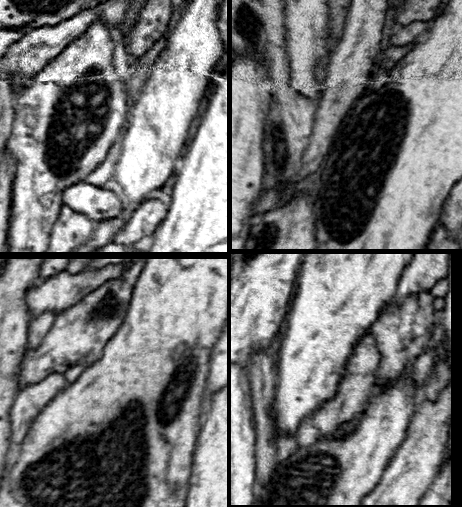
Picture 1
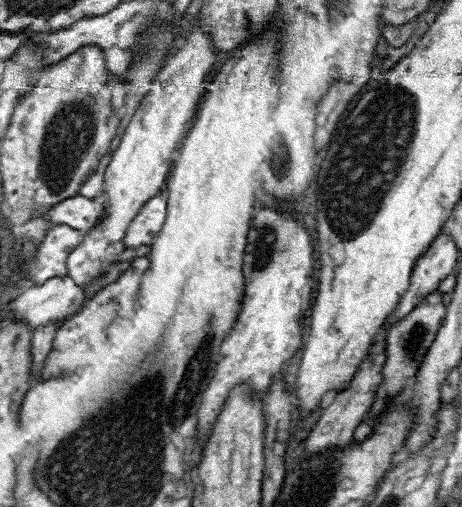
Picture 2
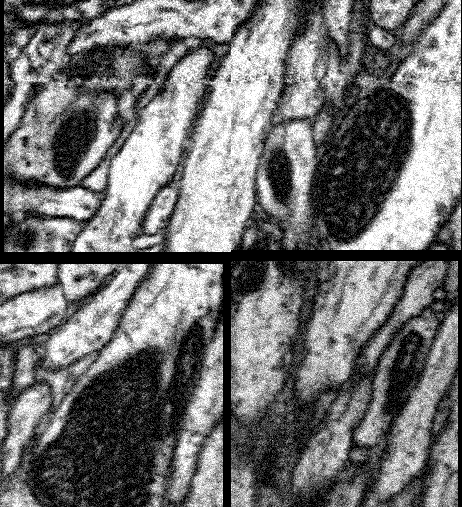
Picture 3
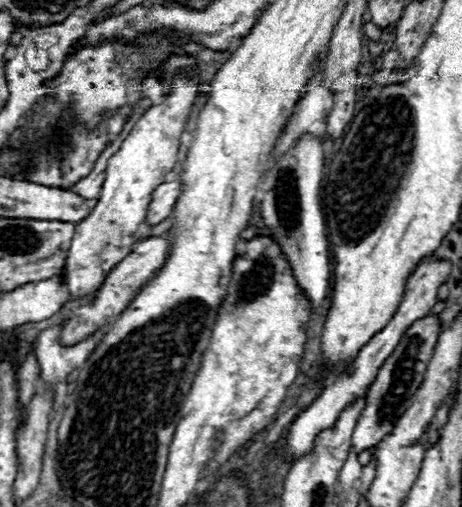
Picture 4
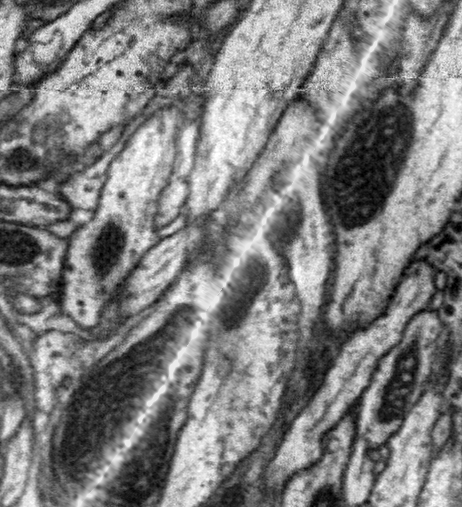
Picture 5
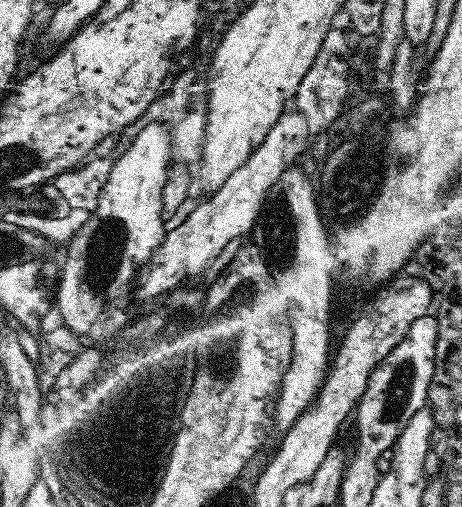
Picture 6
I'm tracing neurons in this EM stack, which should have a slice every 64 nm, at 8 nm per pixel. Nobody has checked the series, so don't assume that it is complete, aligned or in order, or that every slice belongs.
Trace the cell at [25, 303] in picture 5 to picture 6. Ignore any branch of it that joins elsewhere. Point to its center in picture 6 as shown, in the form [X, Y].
[15, 288]

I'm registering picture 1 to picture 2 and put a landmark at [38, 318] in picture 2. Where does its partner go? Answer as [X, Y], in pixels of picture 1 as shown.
[32, 319]

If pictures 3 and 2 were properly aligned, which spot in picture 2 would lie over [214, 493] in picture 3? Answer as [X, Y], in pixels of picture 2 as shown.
[226, 478]

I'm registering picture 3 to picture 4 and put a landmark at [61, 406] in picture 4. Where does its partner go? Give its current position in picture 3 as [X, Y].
[49, 416]

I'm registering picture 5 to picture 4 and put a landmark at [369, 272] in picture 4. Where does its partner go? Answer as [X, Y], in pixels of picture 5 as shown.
[368, 260]

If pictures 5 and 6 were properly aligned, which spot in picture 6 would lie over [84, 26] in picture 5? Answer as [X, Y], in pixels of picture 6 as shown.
[83, 23]

